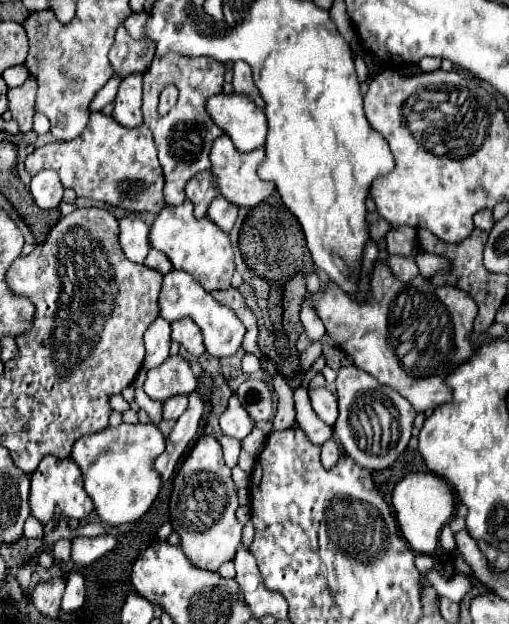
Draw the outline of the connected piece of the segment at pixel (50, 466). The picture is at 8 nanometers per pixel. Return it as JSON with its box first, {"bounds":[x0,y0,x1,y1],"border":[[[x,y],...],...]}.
{"bounds":[29,455,93,525],"border":[[[49,455],[31,473],[29,507],[31,507],[31,515],[45,525],[55,517],[55,505],[63,517],[79,519],[79,521],[85,519],[93,511],[93,501],[89,499],[89,495],[83,489],[83,477],[81,477],[77,463],[73,463],[73,459],[57,459]]]}

